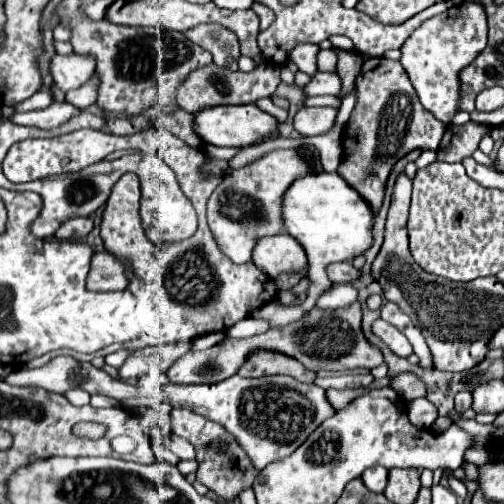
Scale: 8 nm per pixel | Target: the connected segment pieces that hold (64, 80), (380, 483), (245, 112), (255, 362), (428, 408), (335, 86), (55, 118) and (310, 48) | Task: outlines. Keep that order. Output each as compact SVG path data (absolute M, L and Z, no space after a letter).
M69 54L69 56L53 56L51 64L49 64L49 72L55 80L55 84L63 90L69 92L73 88L79 88L81 84L85 84L91 74L95 72L95 62L93 58L85 56L85 54Z
M375 466L375 468L367 468L367 470L361 474L361 480L365 482L365 486L367 486L371 492L383 492L385 486L387 486L387 474L389 474L387 468Z
M243 104L243 106L215 106L215 108L205 108L199 112L193 112L193 132L207 144L213 146L251 146L263 136L275 136L279 122L259 110L255 104Z
M257 352L251 354L249 360L239 370L241 376L259 378L259 376L273 376L273 374L289 374L299 382L313 383L315 374L307 370L298 360L275 352Z
M417 398L417 400L407 402L407 414L413 426L417 426L419 430L429 430L437 418L437 408L429 400Z
M317 72L311 76L311 82L303 88L305 96L319 96L319 94L337 96L339 90L341 90L341 80L335 72Z
M53 102L49 107L28 112L17 112L7 118L15 124L25 124L25 126L37 126L37 128L55 128L69 120L71 116L79 114L79 108L73 108L67 102Z
M301 44L301 46L297 46L289 52L289 60L295 62L295 66L299 68L299 71L305 72L305 74L313 74L313 72L317 72L317 66L315 66L317 52L319 52L319 46Z

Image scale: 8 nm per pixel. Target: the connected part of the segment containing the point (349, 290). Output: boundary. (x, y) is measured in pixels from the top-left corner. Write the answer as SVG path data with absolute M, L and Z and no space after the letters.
M333 284L331 290L327 290L327 292L319 298L317 306L323 308L323 310L325 310L325 308L335 310L335 308L347 306L347 304L351 304L351 302L355 302L355 300L357 300L357 288L355 288L353 284Z

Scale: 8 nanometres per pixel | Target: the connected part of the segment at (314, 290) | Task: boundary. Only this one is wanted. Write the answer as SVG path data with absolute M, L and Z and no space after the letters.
M321 172L321 174L307 174L305 178L297 178L293 186L285 192L283 200L283 222L285 230L303 246L309 260L309 288L307 288L307 302L301 306L285 308L281 304L269 302L255 310L251 316L267 318L271 328L291 324L299 320L305 312L309 312L317 298L329 288L329 278L325 278L325 266L331 262L343 262L353 256L363 254L373 244L373 214L369 204L337 174L337 172Z

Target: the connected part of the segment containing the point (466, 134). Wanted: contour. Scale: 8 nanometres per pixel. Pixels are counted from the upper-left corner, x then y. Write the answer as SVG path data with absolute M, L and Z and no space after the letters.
M473 122L461 126L447 126L441 146L437 150L439 162L461 162L463 158L471 156L483 138L489 132L489 126L479 126Z

